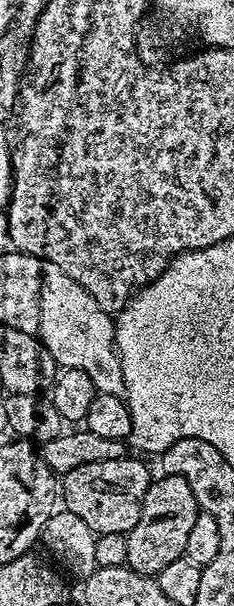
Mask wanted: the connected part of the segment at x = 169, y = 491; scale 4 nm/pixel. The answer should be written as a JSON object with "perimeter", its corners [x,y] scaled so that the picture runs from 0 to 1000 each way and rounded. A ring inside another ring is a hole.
{"perimeter":[[[684,782],[620,814],[585,866],[538,881],[551,899],[538,934],[607,949],[662,952],[705,932],[739,932],[739,926],[786,921],[782,908],[855,842],[842,820],[825,820],[825,807],[808,807],[791,787]]]}

